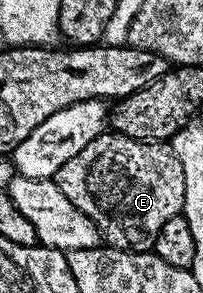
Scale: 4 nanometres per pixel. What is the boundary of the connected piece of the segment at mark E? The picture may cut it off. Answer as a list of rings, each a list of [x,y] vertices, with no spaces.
[[[104,131],[85,151],[73,155],[53,178],[65,191],[65,199],[77,207],[99,229],[100,238],[114,249],[129,253],[154,250],[157,231],[169,219],[180,216],[185,203],[185,175],[175,150],[167,143],[129,139],[123,133]]]

